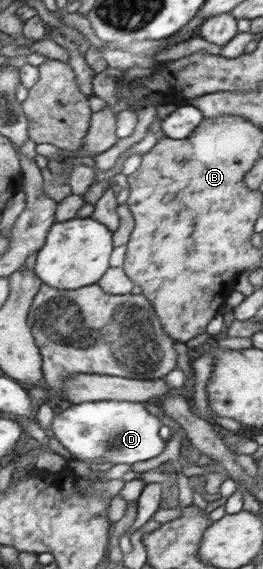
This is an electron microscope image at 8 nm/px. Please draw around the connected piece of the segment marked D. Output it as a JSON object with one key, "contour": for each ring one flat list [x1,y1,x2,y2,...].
{"contour":[[106,399,101,402,71,405,64,409,53,417,50,433,74,459,96,468,107,462,131,465,159,456,166,444,165,437,160,434,162,426,161,417,151,414,141,402]]}

